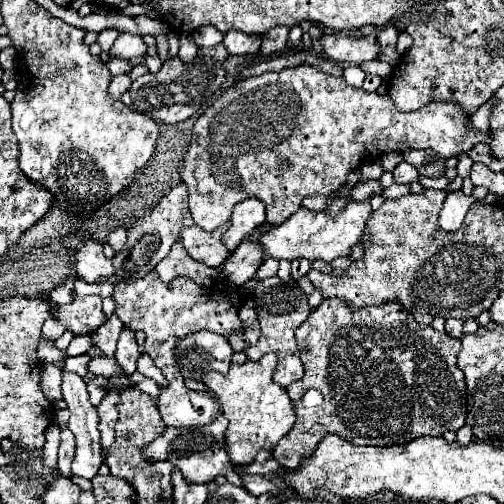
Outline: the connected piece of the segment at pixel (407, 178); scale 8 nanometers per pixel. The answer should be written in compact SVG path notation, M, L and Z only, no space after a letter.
M403 161L393 169L393 177L395 177L395 183L411 183L411 181L417 181L419 173L417 173L417 169L413 165Z

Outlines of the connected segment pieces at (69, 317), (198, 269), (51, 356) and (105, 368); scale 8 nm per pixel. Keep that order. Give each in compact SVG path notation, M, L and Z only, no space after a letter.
M75 293L69 305L57 305L53 319L74 335L90 335L107 321L101 309L101 297L79 297Z
M179 241L171 247L169 255L157 265L155 271L159 273L161 281L171 281L179 275L185 275L185 277L197 281L199 285L207 285L207 287L213 285L217 279L217 271L205 267L203 263L193 261Z
M39 339L39 347L37 347L37 357L43 361L43 363L53 363L53 361L59 361L59 359L67 359L67 355L59 349L53 347L53 343L45 341L45 339Z
M93 357L89 361L89 371L93 375L103 375L105 379L113 379L113 377L125 375L125 373L121 373L121 367L117 365L117 361L113 357Z

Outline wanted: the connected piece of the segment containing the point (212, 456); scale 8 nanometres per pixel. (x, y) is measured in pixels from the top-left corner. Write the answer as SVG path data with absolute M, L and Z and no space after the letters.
M219 415L213 423L201 425L201 427L167 427L167 431L151 441L143 453L149 459L167 459L173 465L177 465L185 477L185 481L191 483L211 483L219 475L225 475L229 471L237 471L237 467L229 461L227 455L227 445L225 445L225 429L227 429L227 419Z

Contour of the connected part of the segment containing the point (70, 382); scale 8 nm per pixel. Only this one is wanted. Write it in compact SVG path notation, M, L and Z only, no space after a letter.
M63 373L63 399L67 403L67 409L71 411L71 419L69 419L69 429L71 433L75 435L75 459L71 463L71 471L73 475L79 475L79 477L85 477L85 479L93 479L97 475L97 469L99 465L103 463L103 455L101 455L101 439L99 439L99 415L97 415L97 409L91 405L89 401L89 393L87 393L87 385L85 381L75 375L75 373Z

